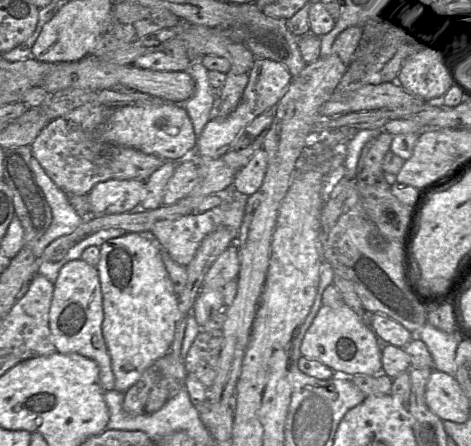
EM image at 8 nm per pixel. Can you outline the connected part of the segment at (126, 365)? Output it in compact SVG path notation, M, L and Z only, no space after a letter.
M127 232L111 239L100 247L100 260L96 266L103 297L104 320L102 325L115 377L114 390L126 393L143 372L157 359L164 356L174 340L176 324L180 318L177 295L162 259L162 249L145 234Z

